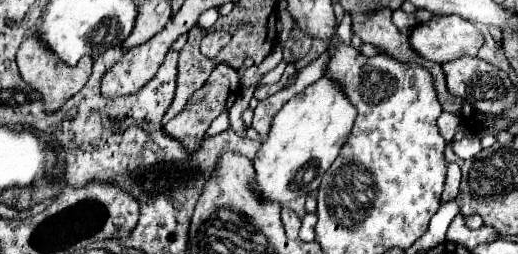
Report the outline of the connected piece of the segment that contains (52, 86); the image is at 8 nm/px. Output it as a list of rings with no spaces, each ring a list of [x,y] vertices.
[[[33,36],[25,38],[19,52],[17,52],[17,66],[19,66],[21,78],[41,94],[41,100],[43,100],[47,114],[61,110],[63,102],[69,100],[73,94],[77,94],[85,86],[85,82],[89,80],[89,74],[91,74],[91,64],[93,64],[91,56],[83,56],[79,60],[79,64],[75,68],[71,68],[71,66],[63,64],[61,60],[53,58],[53,54],[45,46],[41,46],[41,42]]]

